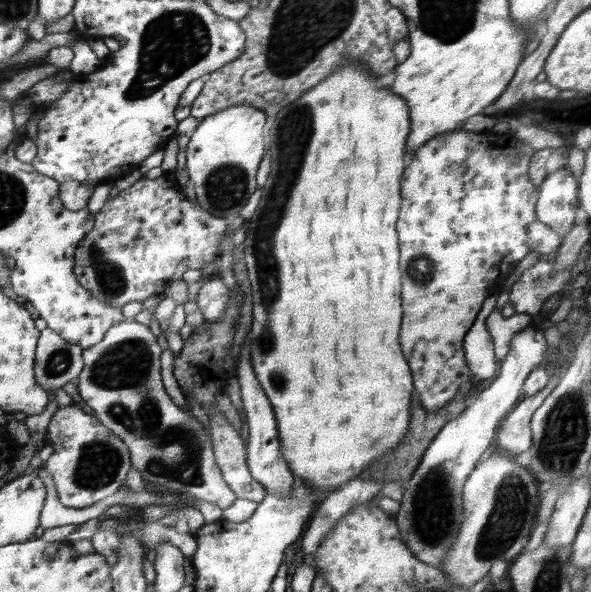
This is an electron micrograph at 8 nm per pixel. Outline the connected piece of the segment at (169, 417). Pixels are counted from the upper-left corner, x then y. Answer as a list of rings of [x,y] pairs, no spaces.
[[[125,318],[105,333],[103,341],[84,350],[85,368],[77,382],[79,394],[83,402],[93,409],[97,418],[127,443],[132,451],[133,468],[141,474],[143,480],[165,486],[183,496],[190,495],[213,502],[225,510],[234,504],[236,493],[228,485],[216,462],[209,431],[195,416],[191,416],[189,407],[181,409],[165,394],[161,384],[159,356],[161,346],[157,344],[147,325]]]

